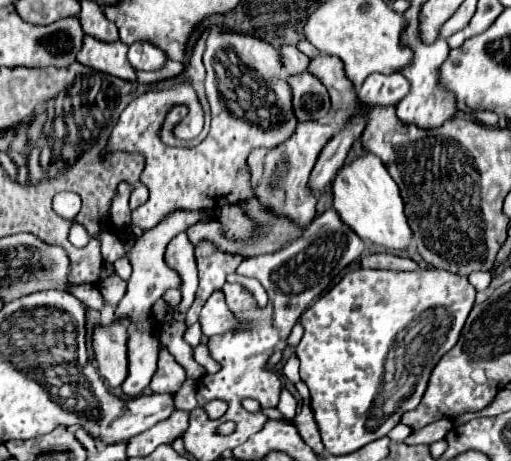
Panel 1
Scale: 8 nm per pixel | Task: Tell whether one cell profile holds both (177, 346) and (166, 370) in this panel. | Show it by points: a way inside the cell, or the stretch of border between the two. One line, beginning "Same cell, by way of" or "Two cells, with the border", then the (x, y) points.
Two cells, with the border (161, 346), (165, 345), (173, 354), (173, 357), (175, 357), (177, 363), (179, 363), (181, 367), (185, 368), (186, 379)

